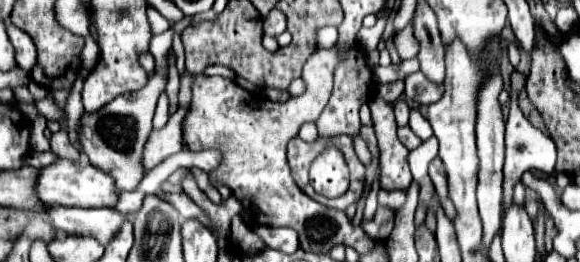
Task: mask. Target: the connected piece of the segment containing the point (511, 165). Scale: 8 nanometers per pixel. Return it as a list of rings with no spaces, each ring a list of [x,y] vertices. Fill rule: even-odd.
[[[518,72],[512,74],[512,98],[510,98],[510,116],[506,122],[506,162],[504,162],[504,208],[512,204],[512,186],[516,180],[520,180],[520,176],[524,174],[524,170],[542,170],[548,176],[556,174],[556,146],[552,142],[552,138],[548,138],[546,134],[542,134],[538,128],[534,128],[524,114],[518,108],[518,92],[524,88],[526,78]]]

